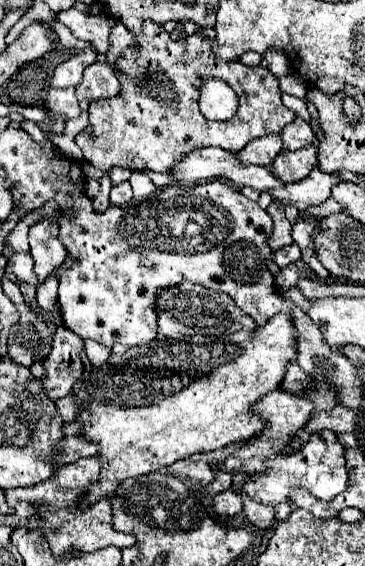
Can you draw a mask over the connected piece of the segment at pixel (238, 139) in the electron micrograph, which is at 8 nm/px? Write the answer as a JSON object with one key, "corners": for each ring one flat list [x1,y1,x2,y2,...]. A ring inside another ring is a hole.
{"corners":[[198,28,196,32,184,38,186,52,190,52,190,60,198,62,116,62,118,78,122,80,122,90,118,96,108,100,98,100,90,104,90,124,94,128,94,136,80,134,76,136,76,144,82,148,84,160,96,166,102,172,108,172,112,166,122,166,134,172,154,170,154,172,168,172,174,162,180,162,186,154,196,148,220,146,228,152,240,152,250,140,266,136,266,134,280,134,286,124,294,120,294,112,290,112,280,100,280,88,270,74,262,66,244,66,242,62,210,62,212,40,216,36,214,28],[206,78,224,80,236,94,238,94,238,112,224,122,208,122,198,108,200,88]]}

